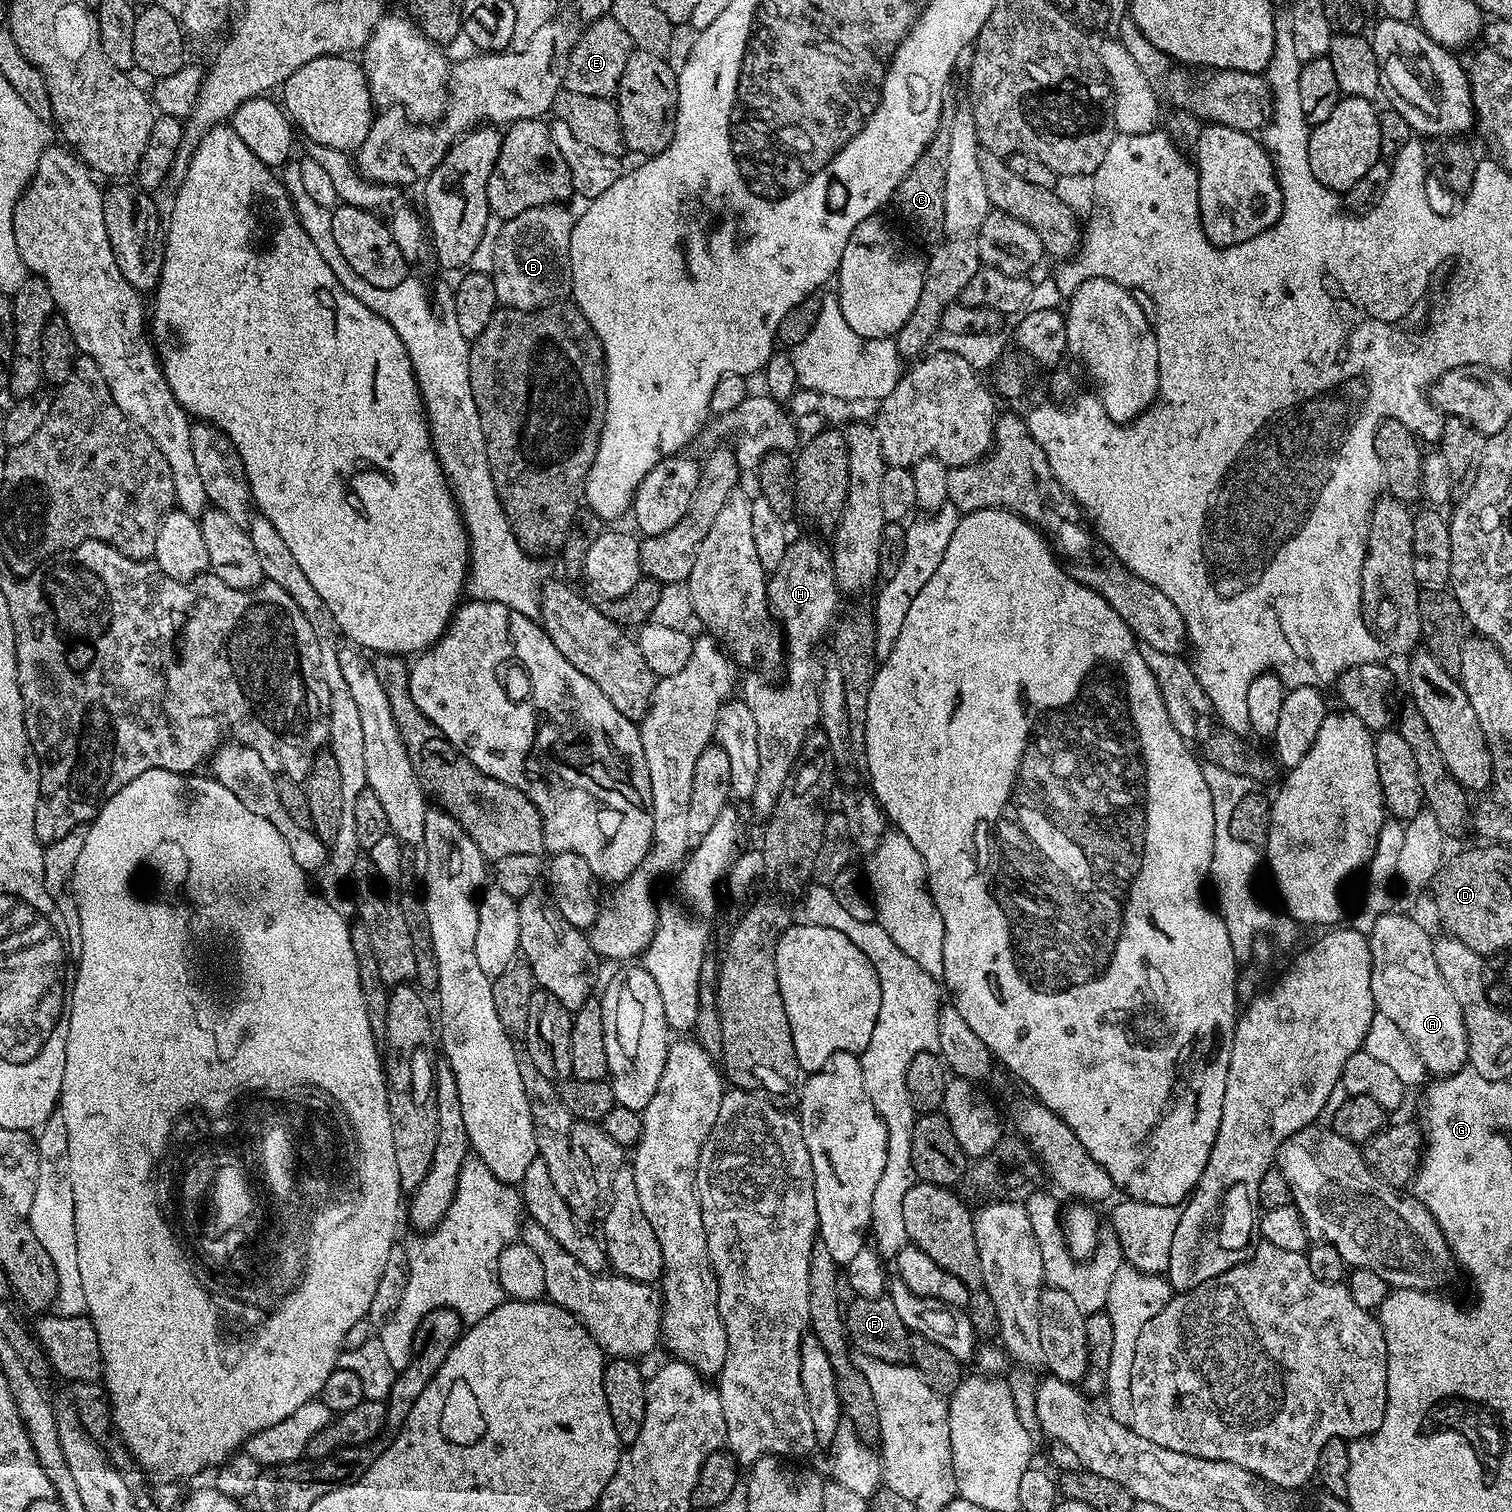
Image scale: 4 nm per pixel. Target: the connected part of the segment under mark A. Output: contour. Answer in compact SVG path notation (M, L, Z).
M1400 910L1390 911L1378 918L1368 936L1372 955L1370 990L1377 1013L1391 1018L1398 1025L1398 1030L1402 1030L1402 1034L1410 1038L1433 1077L1443 1078L1465 1067L1468 1058L1468 1031L1464 1025L1464 1015L1458 1006L1458 998L1454 998L1450 986L1446 986L1446 978L1442 978L1442 970L1438 970L1438 962L1434 962L1433 943L1433 937L1428 937L1427 930L1418 921L1403 916Z

